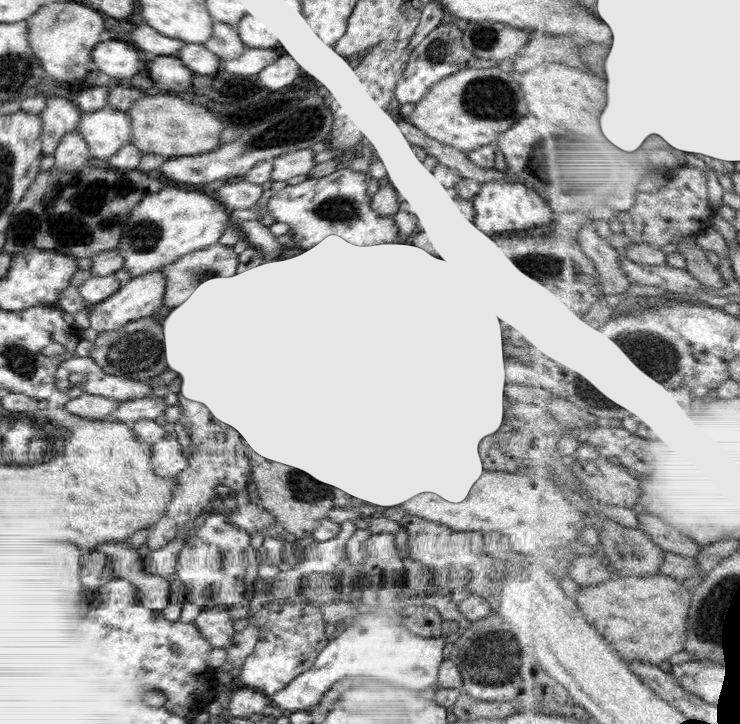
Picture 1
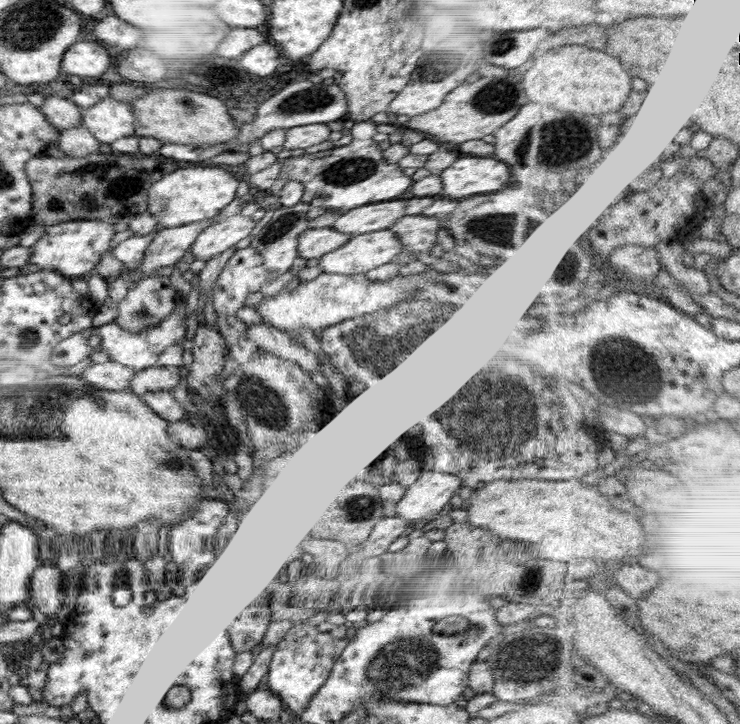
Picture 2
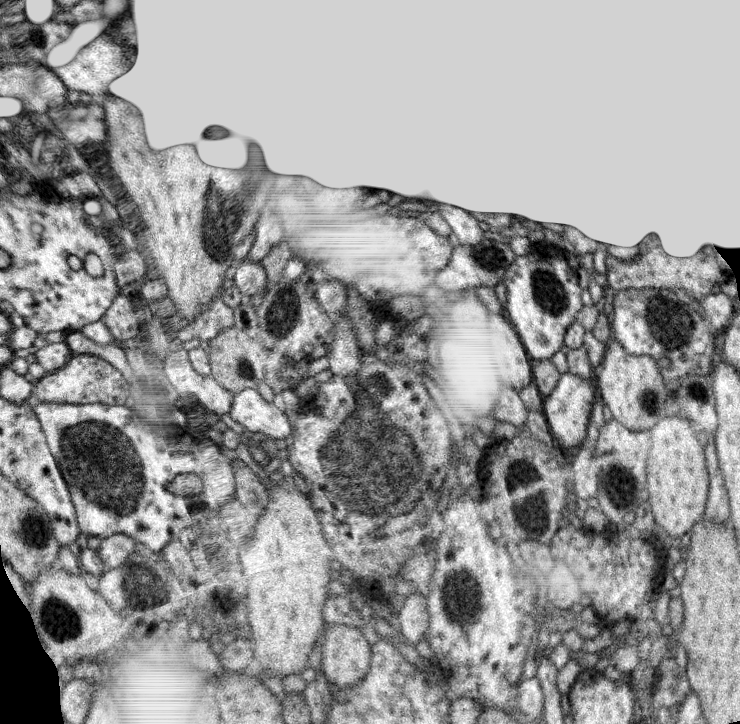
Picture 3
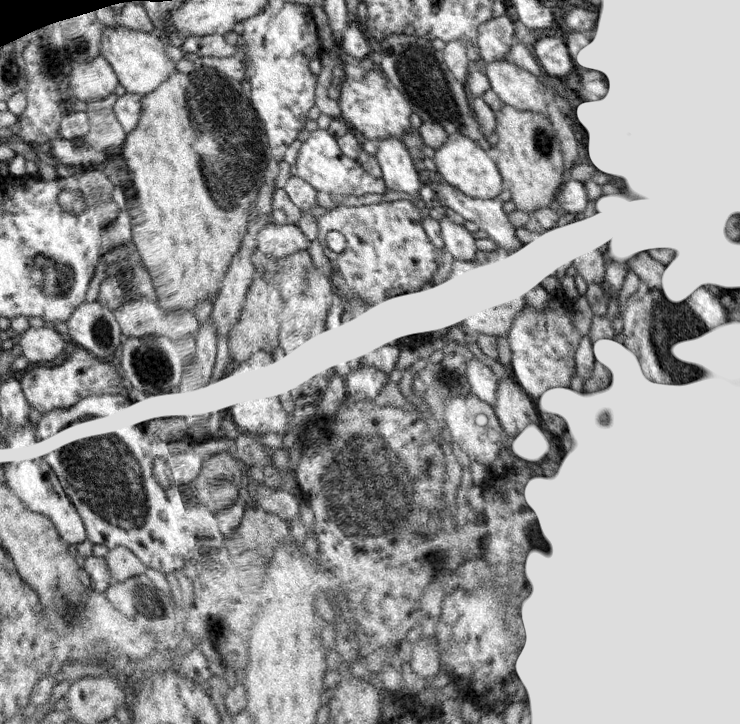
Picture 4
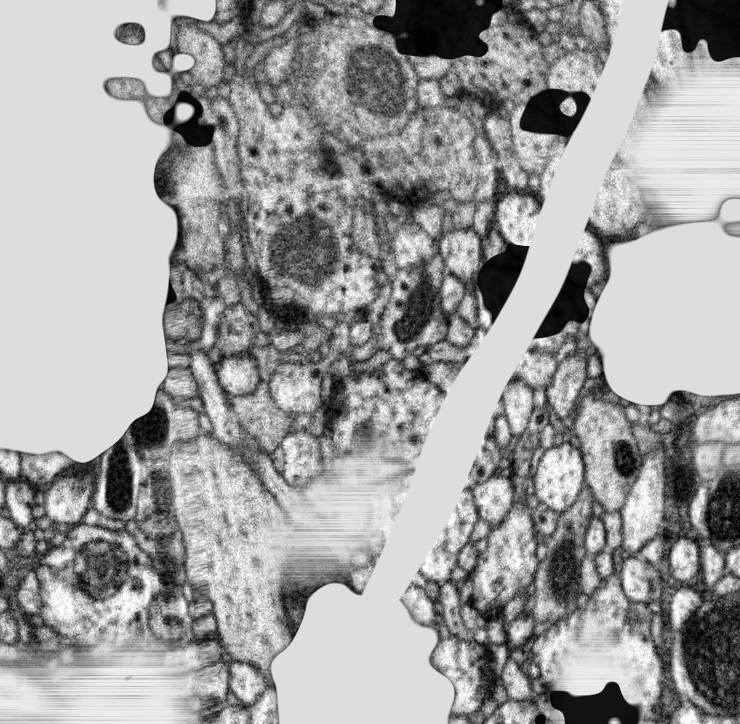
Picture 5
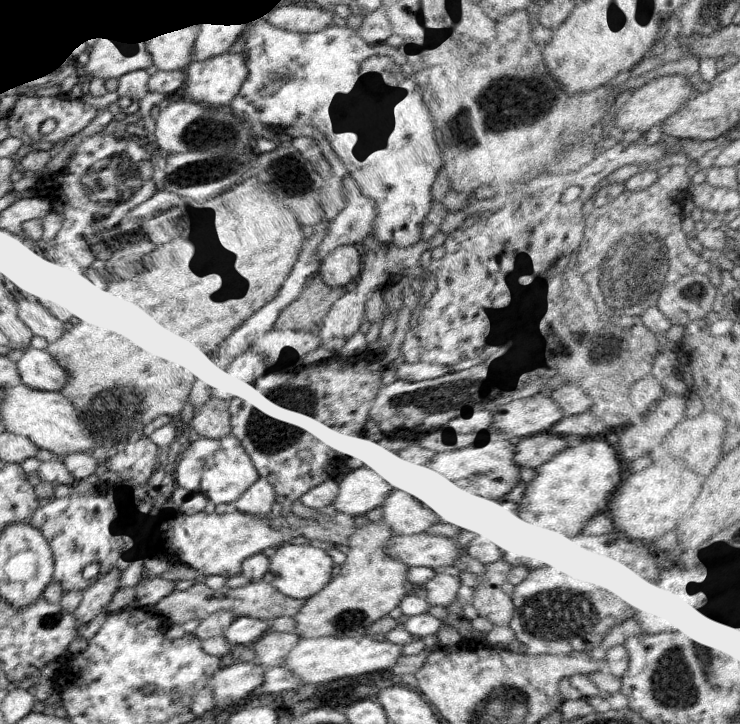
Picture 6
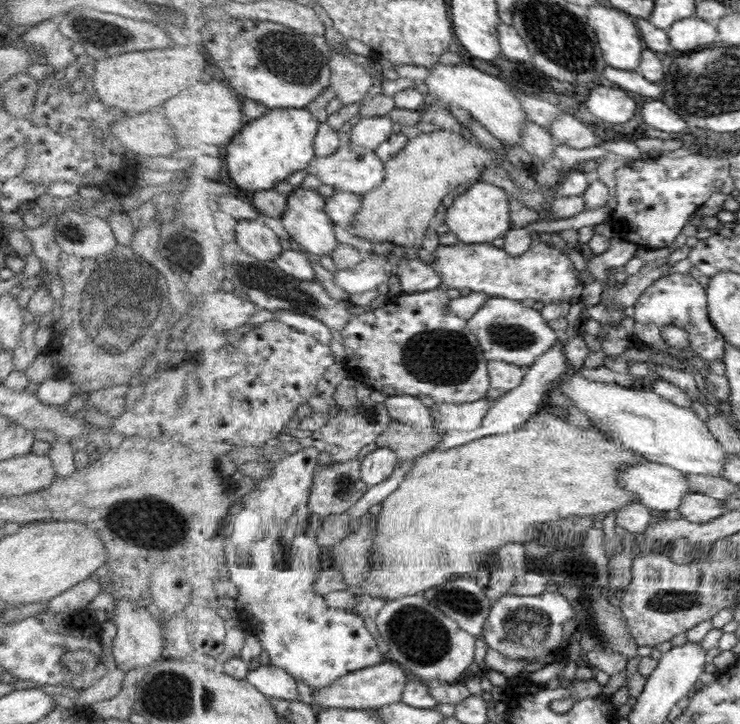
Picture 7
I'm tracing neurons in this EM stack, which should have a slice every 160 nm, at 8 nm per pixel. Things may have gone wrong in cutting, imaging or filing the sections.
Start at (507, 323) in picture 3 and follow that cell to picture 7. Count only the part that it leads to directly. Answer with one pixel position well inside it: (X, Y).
(257, 239)

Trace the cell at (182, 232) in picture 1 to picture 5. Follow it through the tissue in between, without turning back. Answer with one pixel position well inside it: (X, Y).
(559, 477)

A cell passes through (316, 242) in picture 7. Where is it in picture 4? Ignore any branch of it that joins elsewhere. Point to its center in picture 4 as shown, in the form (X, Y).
(541, 343)

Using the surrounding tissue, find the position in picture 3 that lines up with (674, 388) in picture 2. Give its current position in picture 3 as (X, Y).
(461, 651)

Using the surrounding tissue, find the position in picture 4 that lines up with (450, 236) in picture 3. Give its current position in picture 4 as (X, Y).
(436, 233)

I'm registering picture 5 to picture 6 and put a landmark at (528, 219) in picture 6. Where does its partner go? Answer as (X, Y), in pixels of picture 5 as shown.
(271, 170)

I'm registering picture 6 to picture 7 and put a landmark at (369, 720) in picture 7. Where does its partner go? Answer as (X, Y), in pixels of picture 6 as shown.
(224, 35)

